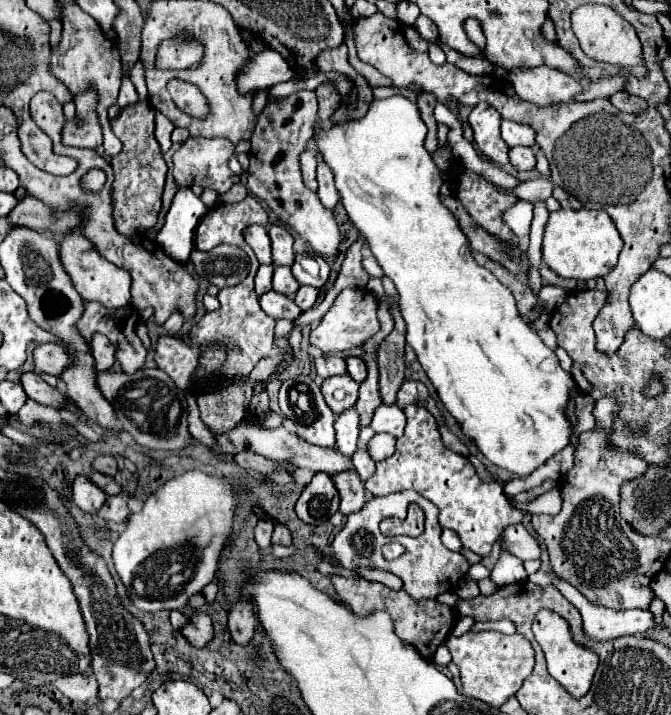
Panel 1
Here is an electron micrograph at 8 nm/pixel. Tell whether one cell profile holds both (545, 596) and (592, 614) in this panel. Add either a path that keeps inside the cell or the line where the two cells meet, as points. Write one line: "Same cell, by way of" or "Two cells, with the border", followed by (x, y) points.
Two cells, with the border (528, 580), (540, 586), (555, 586), (568, 599), (568, 602), (571, 602), (579, 610), (579, 613), (582, 617), (582, 630), (584, 634)

